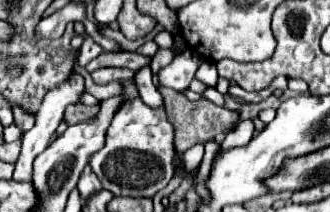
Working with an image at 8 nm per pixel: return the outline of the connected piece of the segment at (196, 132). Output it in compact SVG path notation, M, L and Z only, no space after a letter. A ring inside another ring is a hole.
M159 86L157 90L163 94L165 112L169 116L169 122L175 128L175 150L179 154L183 154L185 150L189 150L195 144L207 144L209 140L217 140L217 136L227 134L229 130L233 130L235 122L239 120L239 112L221 108L221 106L209 102L207 98L201 98L197 102L191 102L181 92L177 92L177 90L169 90L165 86Z

